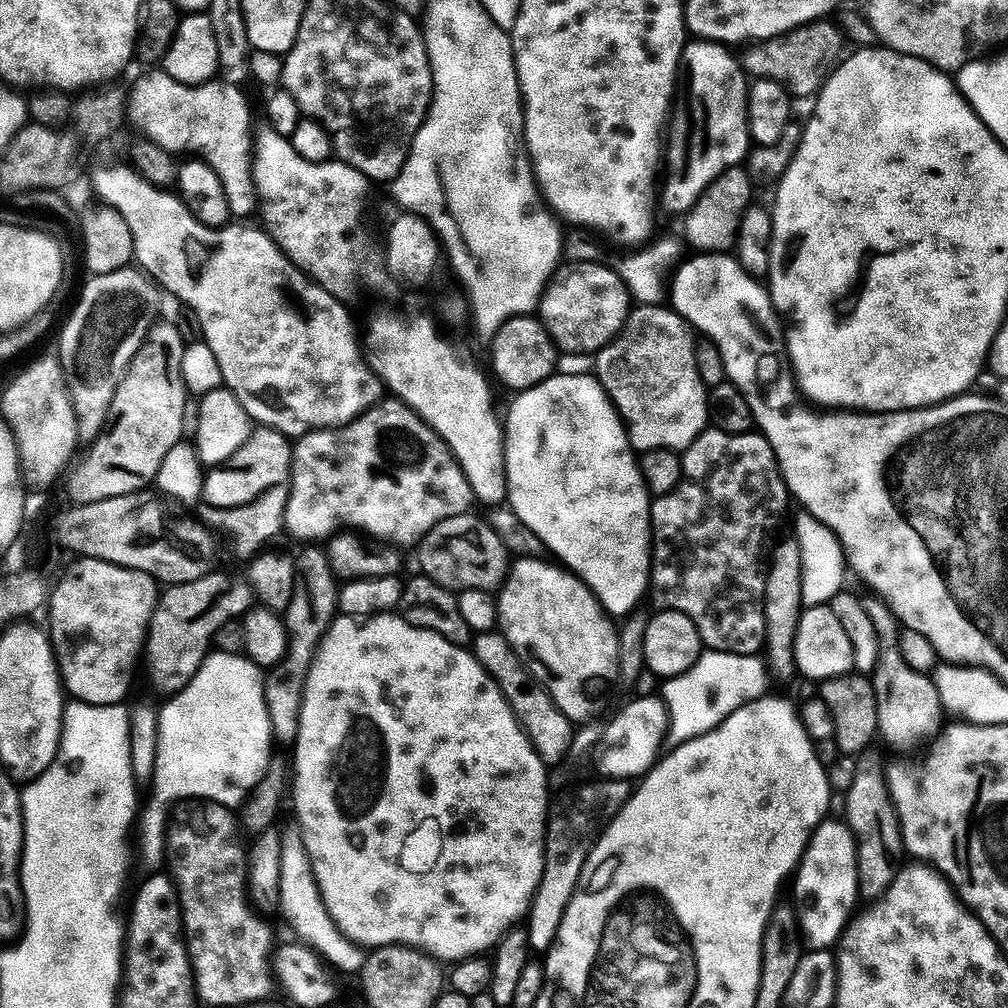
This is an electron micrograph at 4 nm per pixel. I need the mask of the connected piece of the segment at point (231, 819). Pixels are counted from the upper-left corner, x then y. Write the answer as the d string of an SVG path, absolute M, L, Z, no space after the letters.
M202 800L180 802L171 809L172 817L166 820L166 868L175 885L176 895L180 898L180 922L184 929L184 945L188 947L188 960L192 964L192 979L199 999L208 1004L252 1004L255 1000L264 1000L274 992L274 978L270 973L270 957L274 951L272 932L263 924L261 917L253 910L246 891L246 848L236 837L238 820L233 809L222 804L213 804Z

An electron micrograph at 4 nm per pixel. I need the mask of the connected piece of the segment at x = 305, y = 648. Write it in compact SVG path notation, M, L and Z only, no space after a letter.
M304 546L300 553L295 553L296 573L294 574L294 594L290 598L287 608L282 613L284 629L288 635L288 645L284 657L264 676L264 701L266 702L266 714L270 718L272 738L277 745L295 745L298 726L300 725L300 711L302 710L302 698L304 697L304 683L306 674L312 665L312 659L320 639L326 634L326 630L332 625L337 615L336 594L338 582L332 575L328 566L328 558L325 549L320 546Z

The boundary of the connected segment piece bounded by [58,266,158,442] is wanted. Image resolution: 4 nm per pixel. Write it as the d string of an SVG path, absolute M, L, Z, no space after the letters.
M139 267L119 268L110 274L89 275L87 279L60 332L58 351L72 399L76 439L80 442L95 440L103 430L114 390L118 390L118 382L157 319L157 285Z

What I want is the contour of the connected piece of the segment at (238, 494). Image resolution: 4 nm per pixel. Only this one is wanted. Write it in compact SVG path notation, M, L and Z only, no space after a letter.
M263 426L253 427L248 433L246 442L230 454L221 464L209 467L204 472L204 481L208 484L208 501L205 504L244 504L252 492L260 492L260 488L268 488L268 500L276 500L276 508L280 508L280 500L288 501L288 481L292 475L292 444L289 437L277 430Z

